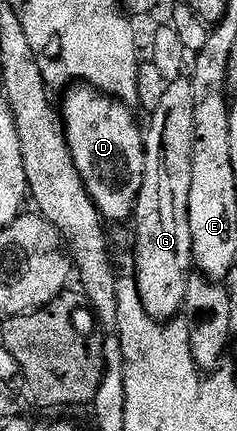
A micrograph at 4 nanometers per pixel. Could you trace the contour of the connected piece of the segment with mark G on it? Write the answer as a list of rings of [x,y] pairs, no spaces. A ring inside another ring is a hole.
[[[189,78],[170,82],[159,108],[151,111],[145,136],[143,188],[137,197],[137,274],[135,281],[141,306],[153,319],[173,320],[182,313],[189,276],[194,269],[189,197],[191,160],[195,140],[195,96]]]

